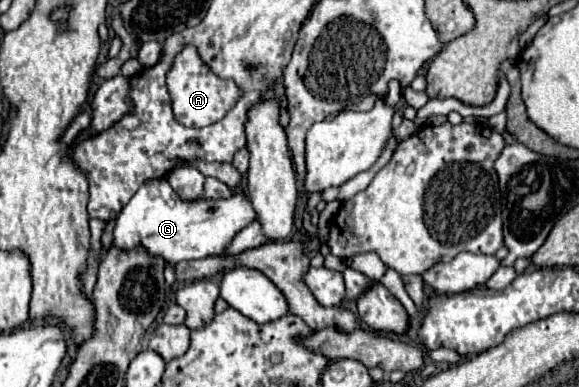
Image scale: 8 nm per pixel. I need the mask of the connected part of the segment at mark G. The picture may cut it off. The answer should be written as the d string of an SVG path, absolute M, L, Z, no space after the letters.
M154 178L144 182L132 200L122 208L114 226L114 244L124 250L142 244L150 250L150 254L162 254L166 262L176 264L182 260L226 254L232 238L254 220L254 206L242 192L232 192L232 196L218 200L184 200L172 190L166 178Z

